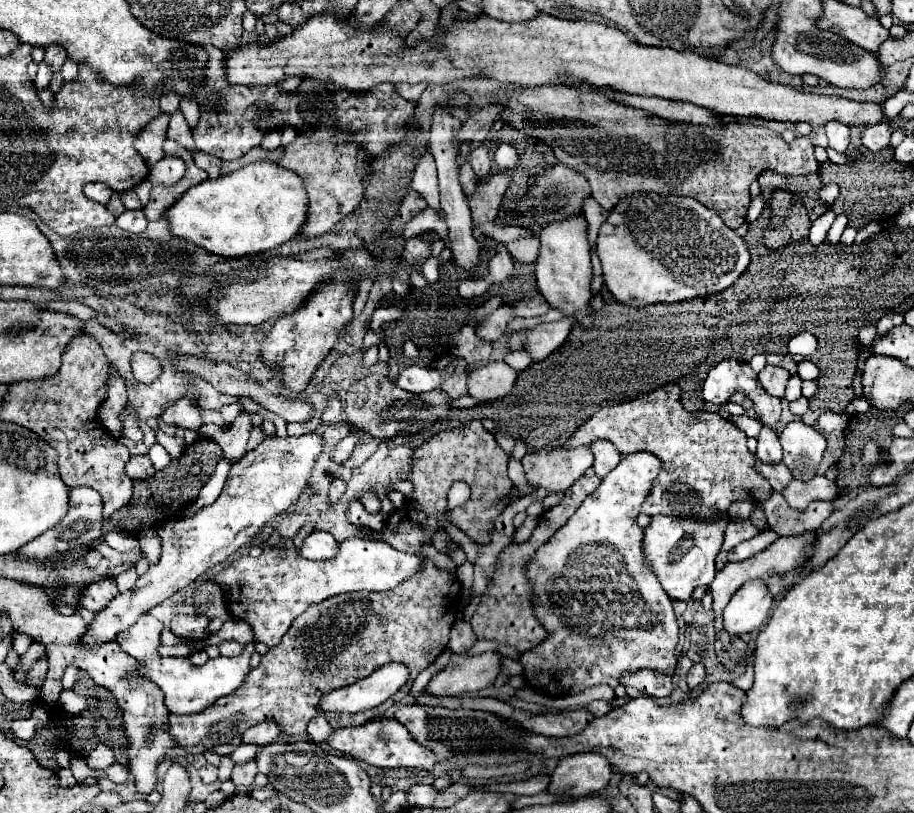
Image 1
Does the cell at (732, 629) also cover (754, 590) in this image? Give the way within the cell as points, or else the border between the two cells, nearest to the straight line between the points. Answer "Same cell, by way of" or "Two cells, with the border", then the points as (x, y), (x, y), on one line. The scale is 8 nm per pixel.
Same cell, by way of (731, 624)

